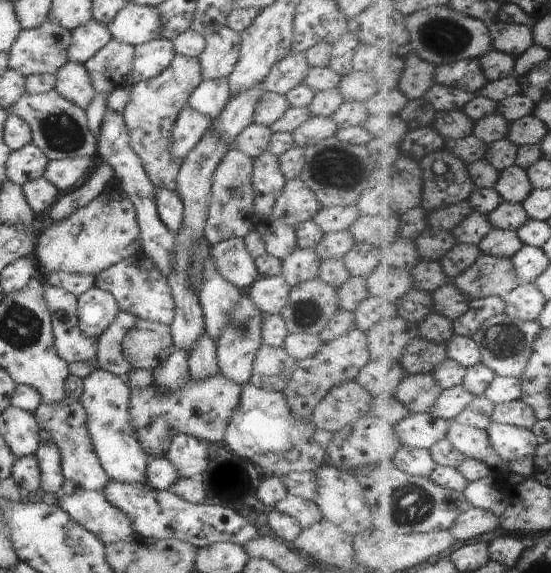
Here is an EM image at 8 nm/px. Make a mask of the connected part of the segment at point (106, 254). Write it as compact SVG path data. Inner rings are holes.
M114 180L108 183L103 193L95 197L91 204L55 225L47 225L37 239L34 252L41 269L46 273L67 271L96 276L103 269L115 265L119 259L131 257L142 249L140 236L133 203L119 182Z

